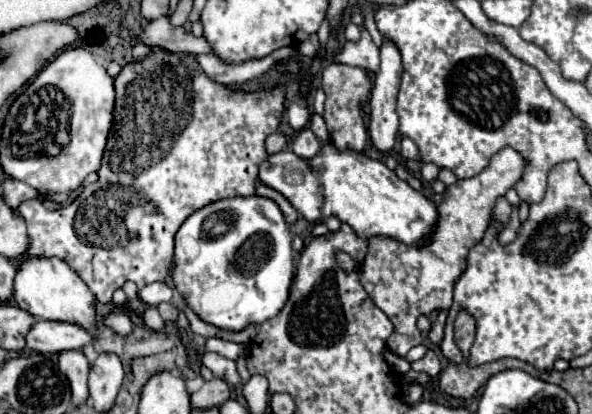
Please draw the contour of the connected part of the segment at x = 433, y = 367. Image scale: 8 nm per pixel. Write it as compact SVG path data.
M430 349L420 361L414 361L414 363L412 363L412 369L414 369L414 371L426 371L428 375L436 377L436 375L440 373L442 365L440 365L440 359L436 357L436 353Z

